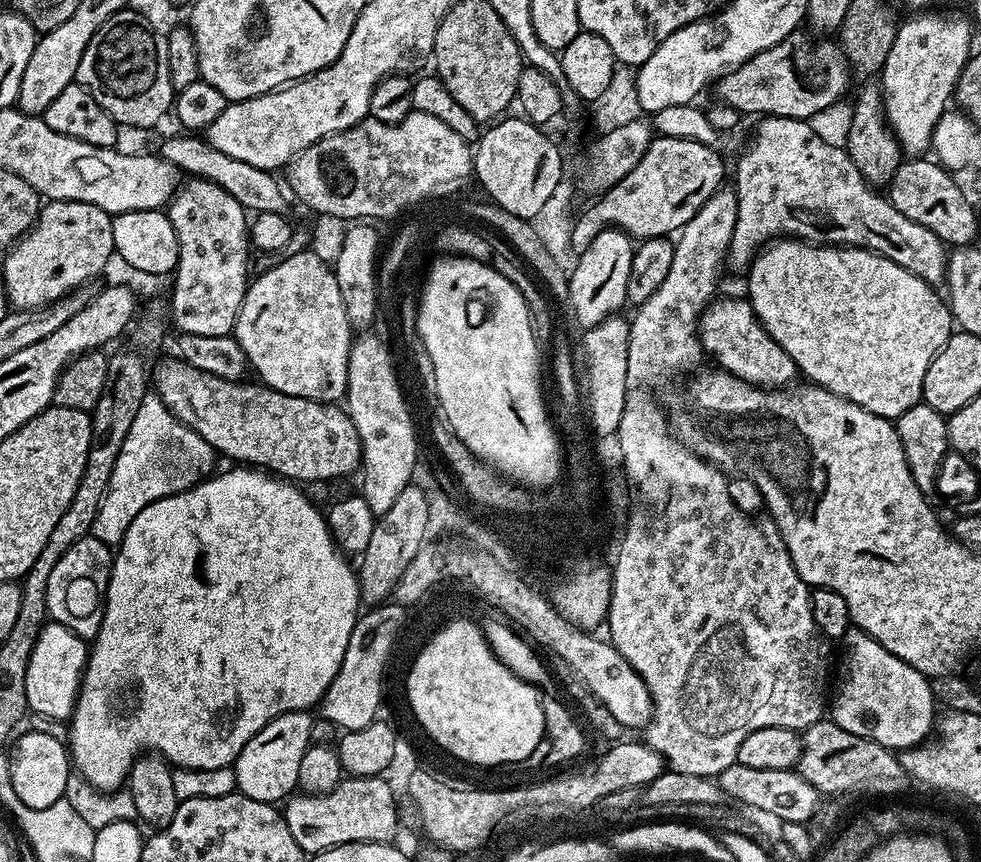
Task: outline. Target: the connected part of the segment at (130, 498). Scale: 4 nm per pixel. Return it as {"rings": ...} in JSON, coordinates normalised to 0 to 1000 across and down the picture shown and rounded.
{"rings":[[[158,457],[145,462],[138,498],[130,505],[129,519],[143,520],[143,534],[139,529],[126,527],[116,537],[115,550],[112,551],[111,563],[92,618],[111,633],[121,633],[126,628],[128,615],[133,615],[133,606],[137,606],[137,601],[141,601],[141,596],[145,596],[153,582],[161,582],[176,575],[178,571],[189,571],[217,551],[221,542],[220,521],[210,513],[210,508],[206,508],[206,503],[177,485],[165,462]]]}

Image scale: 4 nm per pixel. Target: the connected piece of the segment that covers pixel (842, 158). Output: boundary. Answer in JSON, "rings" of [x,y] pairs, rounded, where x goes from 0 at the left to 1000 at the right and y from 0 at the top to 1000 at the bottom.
{"rings":[[[781,135],[774,142],[776,144],[762,167],[762,177],[750,190],[750,256],[742,287],[740,306],[743,312],[746,310],[748,314],[757,317],[784,281],[792,276],[810,276],[837,285],[882,288],[884,292],[893,292],[928,313],[928,318],[946,329],[958,332],[963,328],[968,292],[962,280],[956,276],[956,271],[944,267],[944,262],[924,253],[904,226],[883,212],[859,171],[851,172],[846,164],[839,162],[823,139]]]}

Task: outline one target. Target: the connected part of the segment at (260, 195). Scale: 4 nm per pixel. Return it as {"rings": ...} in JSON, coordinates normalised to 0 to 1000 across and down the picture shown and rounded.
{"rings":[[[183,157],[188,158],[173,159],[164,172],[161,172],[161,180],[169,188],[176,190],[178,195],[182,195],[185,201],[205,209],[217,209],[219,213],[226,216],[226,220],[230,220],[234,225],[234,230],[240,230],[254,247],[278,246],[279,248],[291,248],[295,245],[295,224],[288,212],[285,215],[277,205],[280,203],[274,196],[255,193],[255,188],[243,188],[243,183],[234,183],[230,179],[226,179],[226,174],[215,172],[205,159],[203,162],[200,159],[203,157]]]}

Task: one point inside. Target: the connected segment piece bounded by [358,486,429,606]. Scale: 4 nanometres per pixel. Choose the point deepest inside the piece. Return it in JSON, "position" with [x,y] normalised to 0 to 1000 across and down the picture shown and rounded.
{"position":[407,619]}

